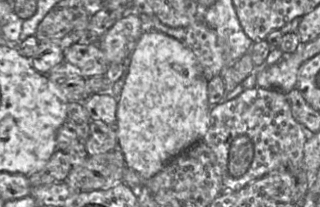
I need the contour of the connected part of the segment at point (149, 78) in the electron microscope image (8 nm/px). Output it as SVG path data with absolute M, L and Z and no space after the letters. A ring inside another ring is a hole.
M142 32L128 65L128 72L117 99L115 130L117 147L127 168L144 179L158 174L173 158L201 142L210 125L208 81L192 53L181 41L161 32Z

